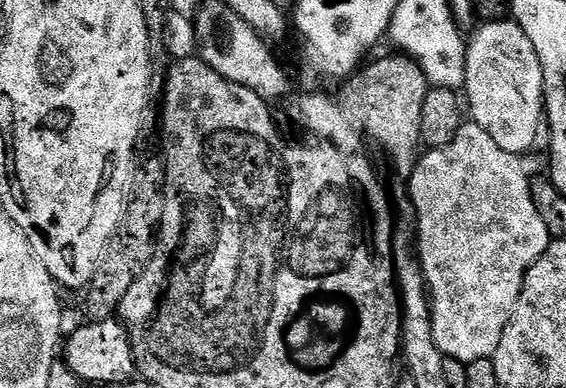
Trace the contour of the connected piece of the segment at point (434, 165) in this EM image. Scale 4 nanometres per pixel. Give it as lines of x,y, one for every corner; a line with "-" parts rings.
465,122
458,130
454,142
450,146
433,148
425,151
416,161
416,169
412,171
410,179
407,181
408,192
412,195
412,202
416,206
416,216
420,219
420,232
418,228
418,248
421,252
420,260
424,270
424,277
428,280
428,290
432,297
432,333
438,346
438,350
449,360
457,360
463,364
473,364
479,360
489,359
498,350
498,342
502,342
502,334
514,314
514,306
518,306
518,298
522,294
524,279
529,270
546,254
550,237
546,226
542,223
542,218
538,210
534,207
532,197
532,180
528,172
524,169
525,161
521,157
510,154
510,150
502,150
482,126
471,122

